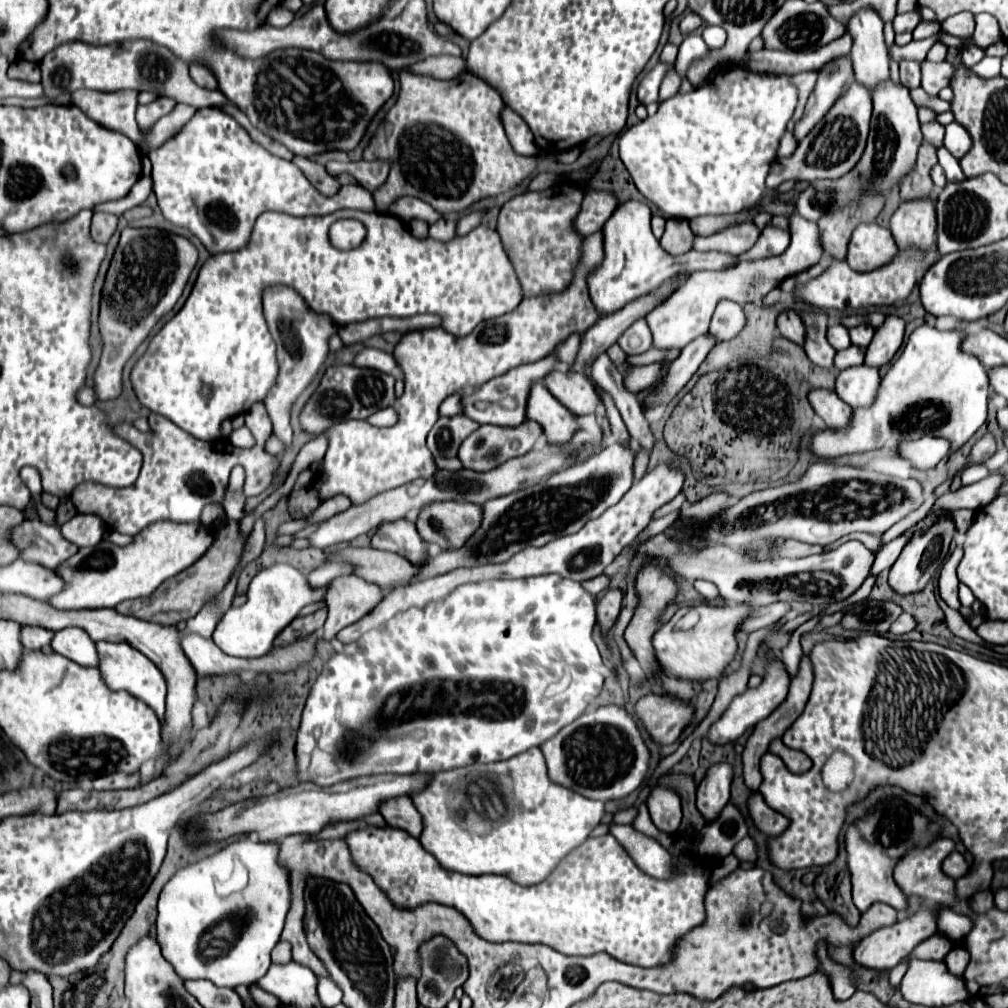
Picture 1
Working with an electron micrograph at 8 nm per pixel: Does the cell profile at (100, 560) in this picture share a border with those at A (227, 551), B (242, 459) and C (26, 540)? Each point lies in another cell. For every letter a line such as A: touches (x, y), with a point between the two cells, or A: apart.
A: touches (170, 577)
B: touches (167, 520)
C: touches (66, 558)

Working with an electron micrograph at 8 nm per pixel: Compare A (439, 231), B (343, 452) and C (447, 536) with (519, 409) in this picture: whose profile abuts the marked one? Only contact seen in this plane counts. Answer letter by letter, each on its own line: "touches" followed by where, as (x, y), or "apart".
A: apart
B: touches (516, 368)
C: apart

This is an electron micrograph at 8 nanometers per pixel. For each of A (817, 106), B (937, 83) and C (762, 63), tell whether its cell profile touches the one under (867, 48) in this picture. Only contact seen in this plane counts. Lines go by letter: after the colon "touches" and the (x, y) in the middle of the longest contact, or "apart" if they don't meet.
A: touches (853, 66)
B: apart
C: touches (851, 42)

